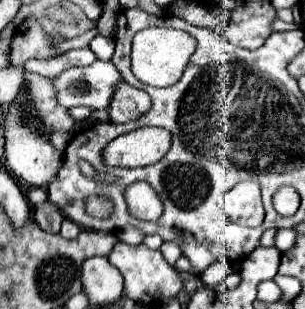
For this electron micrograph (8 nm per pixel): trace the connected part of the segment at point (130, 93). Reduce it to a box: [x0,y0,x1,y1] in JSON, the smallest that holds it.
[107,81,151,123]

